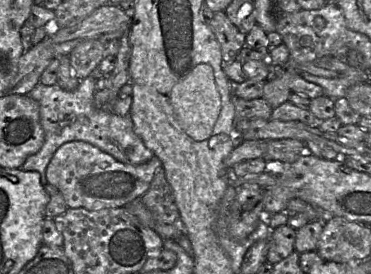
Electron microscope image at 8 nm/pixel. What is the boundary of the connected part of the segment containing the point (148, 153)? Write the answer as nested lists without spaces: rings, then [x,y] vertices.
[[[88,76],[80,80],[77,88],[66,91],[59,86],[38,83],[28,95],[39,104],[40,123],[44,131],[44,143],[40,150],[29,156],[20,167],[23,171],[37,171],[42,187],[47,184],[46,168],[56,150],[72,141],[90,143],[125,165],[140,165],[150,161],[154,154],[133,130],[131,116],[119,116],[113,111],[101,110],[94,106],[93,97],[96,80]]]

